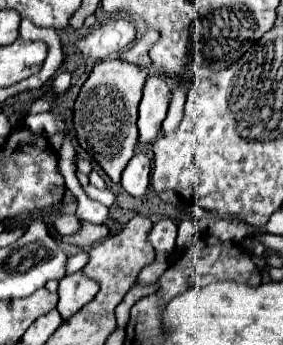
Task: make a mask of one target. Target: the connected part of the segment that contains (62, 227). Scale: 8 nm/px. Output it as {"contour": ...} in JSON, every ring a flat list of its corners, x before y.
{"contour":[[62,213,62,215,58,215,56,219,54,219,54,229,60,233,60,235,72,235,72,233,76,233,78,231,78,227,80,227,80,221,78,221,78,217,76,215,68,215,68,213]]}

